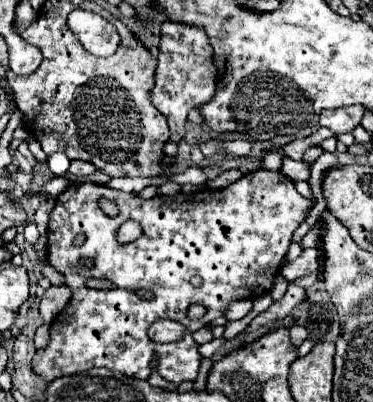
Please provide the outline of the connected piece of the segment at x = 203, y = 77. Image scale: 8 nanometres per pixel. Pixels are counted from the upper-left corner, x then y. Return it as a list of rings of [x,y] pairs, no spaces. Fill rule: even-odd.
[[[162,20],[162,34],[160,34],[160,54],[158,54],[158,68],[156,68],[156,82],[150,92],[150,102],[154,102],[154,108],[158,108],[168,124],[170,124],[170,142],[178,142],[184,136],[186,116],[188,110],[208,102],[216,92],[216,74],[212,62],[212,48],[206,36],[206,30],[202,26],[190,26],[182,22]]]

